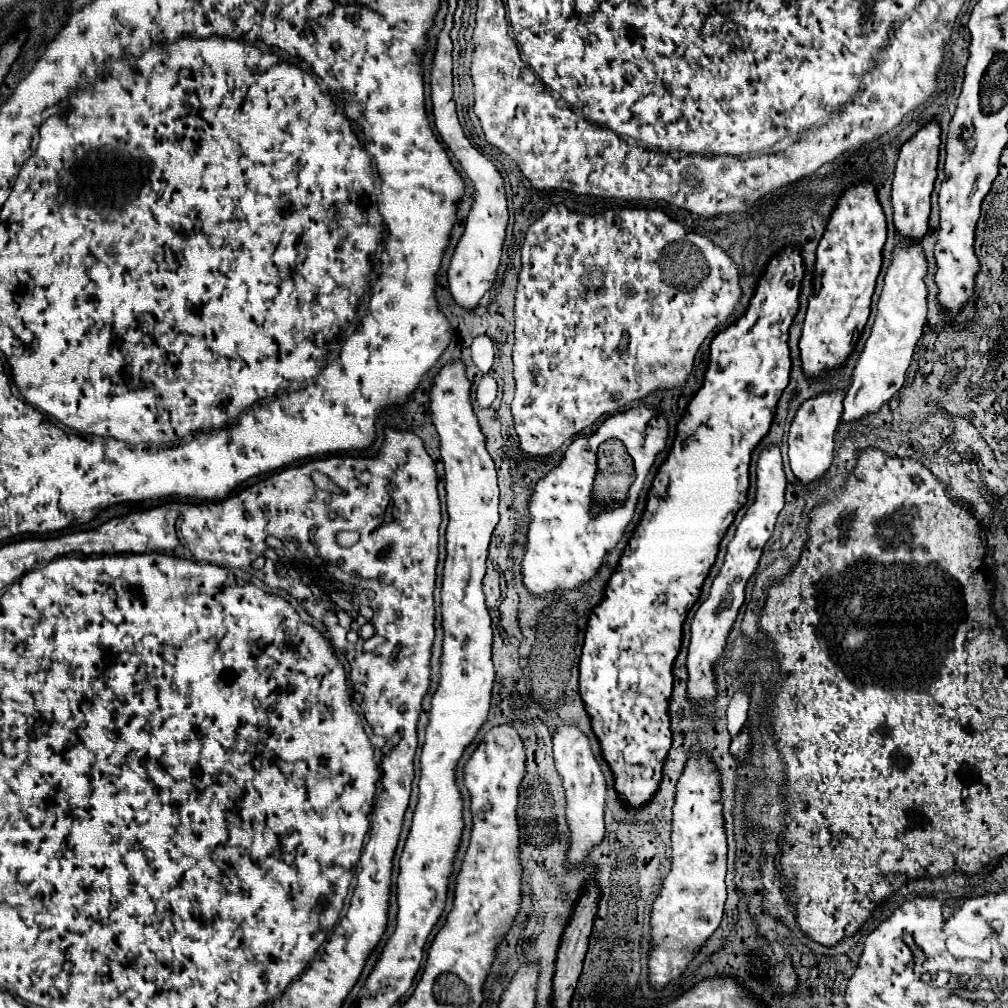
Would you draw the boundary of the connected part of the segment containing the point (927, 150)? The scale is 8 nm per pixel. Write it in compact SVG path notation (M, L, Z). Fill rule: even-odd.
M934 119L926 123L916 135L912 135L900 149L900 157L892 179L892 207L894 207L894 225L906 239L920 241L928 229L930 195L934 191L936 165L938 165L938 145L940 145L940 125Z

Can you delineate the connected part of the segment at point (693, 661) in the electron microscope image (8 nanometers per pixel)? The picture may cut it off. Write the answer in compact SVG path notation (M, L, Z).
M768 445L758 459L756 465L756 499L748 507L744 519L740 521L736 529L736 537L728 545L728 553L724 559L724 565L718 573L718 577L712 583L708 599L698 607L694 621L692 621L692 639L690 639L690 649L688 649L688 695L690 699L712 699L716 695L716 683L714 683L714 671L712 665L720 657L726 637L736 621L738 609L744 603L744 589L748 579L758 567L762 547L770 539L774 531L774 523L778 513L784 509L784 491L786 491L786 477L782 471L782 457L780 457L780 447L778 445Z

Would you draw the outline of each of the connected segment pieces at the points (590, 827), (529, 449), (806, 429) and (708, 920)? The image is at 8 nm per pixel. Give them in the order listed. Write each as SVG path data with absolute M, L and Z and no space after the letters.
M564 723L554 733L556 769L566 789L566 819L572 831L572 849L568 851L568 865L578 865L586 851L604 837L604 807L606 807L606 779L598 757L592 753L590 739L576 723Z
M564 205L548 209L534 225L530 225L524 245L522 245L522 269L518 275L518 287L515 293L515 343L514 343L514 379L516 395L512 401L514 429L520 437L520 449L528 455L542 457L560 449L566 441L578 435L582 429L588 429L596 423L598 417L606 413L618 413L628 407L632 401L644 399L656 389L682 387L688 373L692 371L696 351L708 333L712 333L726 317L732 315L742 291L738 285L738 269L734 261L708 237L688 233L680 223L672 221L658 209L620 209L606 211L604 215L580 215L568 211Z
M828 389L808 401L804 401L790 425L790 433L788 433L788 457L790 457L790 467L794 471L794 475L804 481L810 483L818 477L822 477L826 473L826 469L832 465L832 457L834 457L834 431L840 423L842 417L842 401L844 401L846 391L844 389Z
M694 757L688 761L682 777L676 785L676 803L672 809L672 869L662 883L660 895L654 901L652 909L652 939L654 947L650 953L650 983L654 987L664 987L668 981L678 977L688 961L694 957L698 947L718 929L722 919L722 909L726 901L726 835L724 835L724 819L720 805L720 783L714 771L714 765L706 757Z

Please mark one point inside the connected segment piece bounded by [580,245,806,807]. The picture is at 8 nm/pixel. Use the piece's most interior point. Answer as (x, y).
(633, 636)

